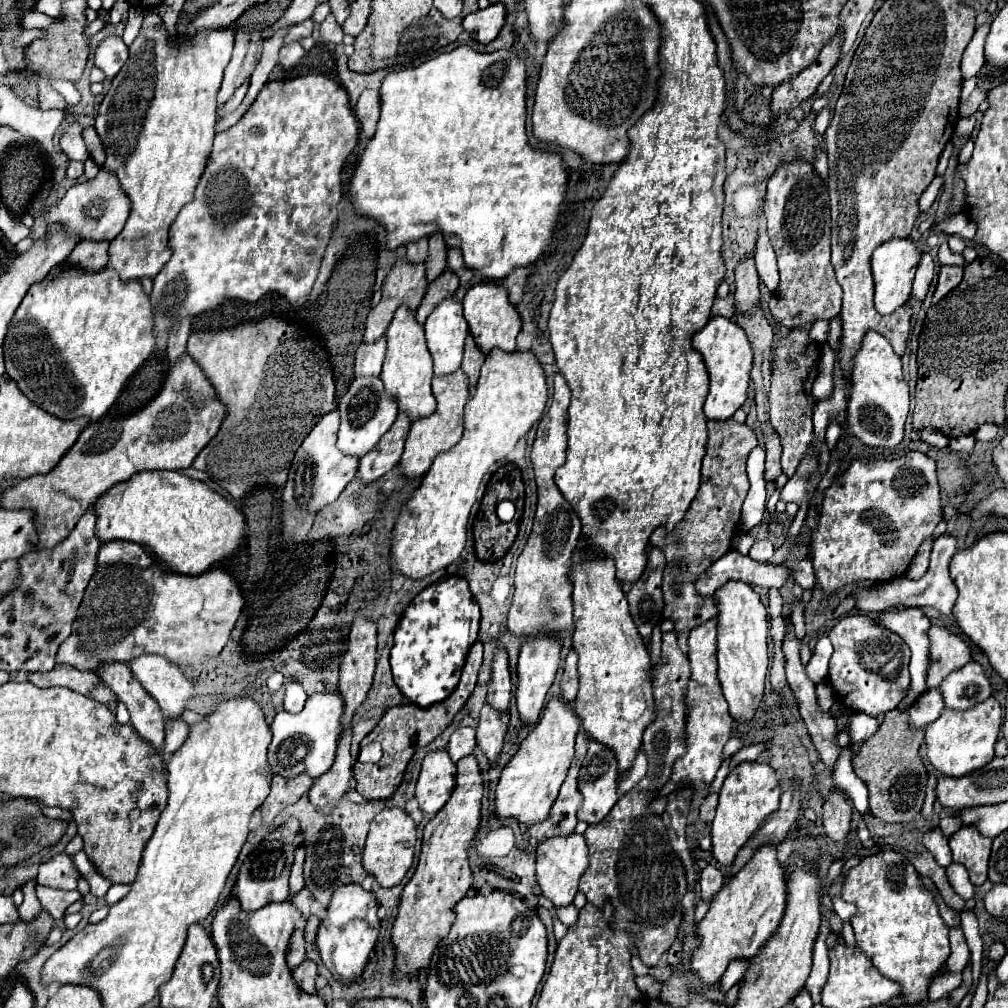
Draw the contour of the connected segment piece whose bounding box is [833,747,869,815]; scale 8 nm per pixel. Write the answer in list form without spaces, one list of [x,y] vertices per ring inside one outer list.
[[[847,747],[847,749],[841,751],[841,759],[837,763],[839,765],[833,771],[833,785],[849,795],[849,799],[853,801],[855,809],[861,815],[867,815],[869,813],[867,787],[865,787],[865,783],[853,771],[853,765],[851,765],[851,747]]]

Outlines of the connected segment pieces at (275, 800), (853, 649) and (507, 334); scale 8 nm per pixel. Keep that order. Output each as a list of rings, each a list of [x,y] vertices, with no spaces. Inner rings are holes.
[[[275,775],[271,783],[271,793],[261,805],[261,815],[265,823],[269,825],[279,811],[297,803],[311,789],[311,785],[313,779],[309,775],[295,775],[291,779],[283,779],[281,775]]]
[[[869,615],[843,617],[829,633],[829,639],[835,647],[829,661],[829,683],[837,689],[839,699],[853,711],[863,711],[871,717],[879,717],[903,701],[909,677],[909,659],[911,651],[899,635],[891,633],[885,627],[875,625]]]
[[[489,281],[477,283],[465,293],[463,311],[469,323],[469,329],[475,337],[475,343],[479,345],[483,353],[489,353],[495,347],[503,351],[515,351],[515,337],[521,331],[521,323],[519,323],[519,313],[507,301],[507,291],[503,291],[503,287],[499,287],[497,283],[489,283]]]

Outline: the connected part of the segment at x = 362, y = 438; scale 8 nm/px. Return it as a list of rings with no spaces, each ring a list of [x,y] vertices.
[[[355,377],[347,393],[339,399],[339,413],[341,413],[341,429],[339,429],[339,449],[349,455],[363,457],[369,453],[375,443],[381,439],[385,431],[393,425],[399,409],[395,407],[395,399],[383,391],[381,377]]]

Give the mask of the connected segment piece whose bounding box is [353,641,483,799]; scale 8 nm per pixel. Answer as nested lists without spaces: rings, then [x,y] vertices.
[[[475,641],[473,647],[469,649],[467,661],[463,665],[463,673],[459,679],[459,685],[455,687],[455,691],[439,701],[433,703],[431,707],[417,707],[415,703],[401,703],[399,707],[391,707],[391,711],[387,711],[387,715],[383,715],[381,723],[361,741],[361,745],[369,745],[371,741],[379,741],[383,747],[383,757],[379,763],[355,763],[353,765],[353,775],[357,781],[357,791],[367,797],[367,799],[387,799],[393,795],[393,791],[399,787],[405,767],[411,759],[411,755],[419,749],[419,745],[429,745],[439,733],[443,733],[443,729],[451,723],[451,719],[455,717],[455,713],[465,705],[465,701],[469,699],[475,683],[477,683],[477,673],[481,667],[481,659],[483,659],[483,643]]]

